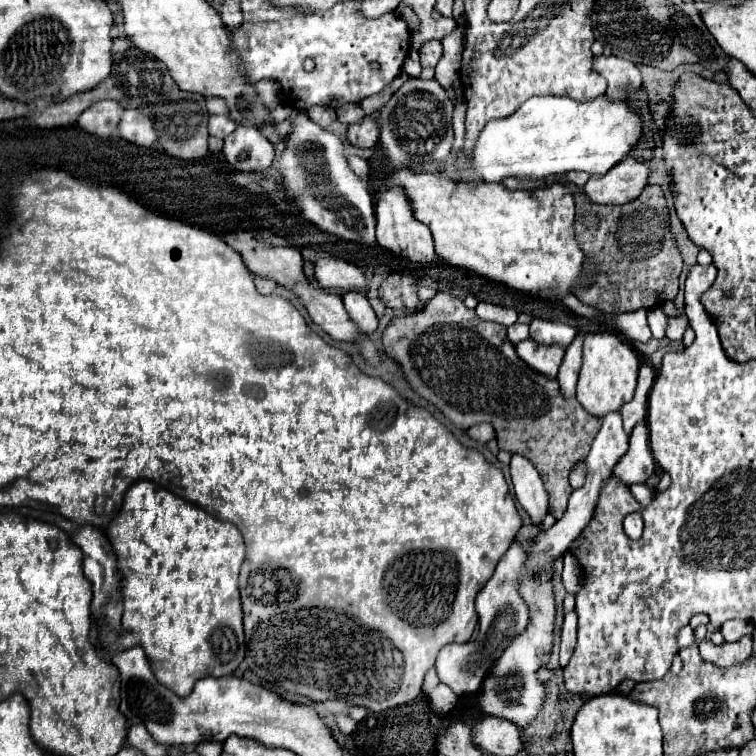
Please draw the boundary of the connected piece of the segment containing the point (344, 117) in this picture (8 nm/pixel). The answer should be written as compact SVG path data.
M347 103L343 107L337 107L337 121L339 123L345 123L345 125L351 125L351 123L357 123L361 121L363 117L367 117L367 113L361 109L359 103Z

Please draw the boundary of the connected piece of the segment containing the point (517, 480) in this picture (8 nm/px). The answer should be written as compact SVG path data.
M519 454L512 455L509 467L517 501L537 525L547 515L547 493L541 477L531 461Z

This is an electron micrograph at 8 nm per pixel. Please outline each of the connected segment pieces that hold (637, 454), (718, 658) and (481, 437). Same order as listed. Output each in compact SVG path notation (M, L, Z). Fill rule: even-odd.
M637 423L627 453L619 459L619 463L613 469L613 475L619 477L623 483L645 483L655 471L655 459L649 449L649 429L645 423Z
M749 635L735 643L723 643L723 645L713 645L709 639L705 639L699 643L699 653L705 661L711 661L719 667L731 667L751 657L751 645L753 643Z
M479 423L475 427L469 427L465 431L473 441L479 441L479 443L489 443L491 439L495 439L495 429L487 423Z

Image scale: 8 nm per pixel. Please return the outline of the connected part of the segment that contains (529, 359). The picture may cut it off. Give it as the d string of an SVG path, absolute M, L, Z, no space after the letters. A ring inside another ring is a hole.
M525 339L523 343L517 343L515 349L529 367L551 379L557 377L561 359L565 355L565 349L561 345L539 345L533 339Z

